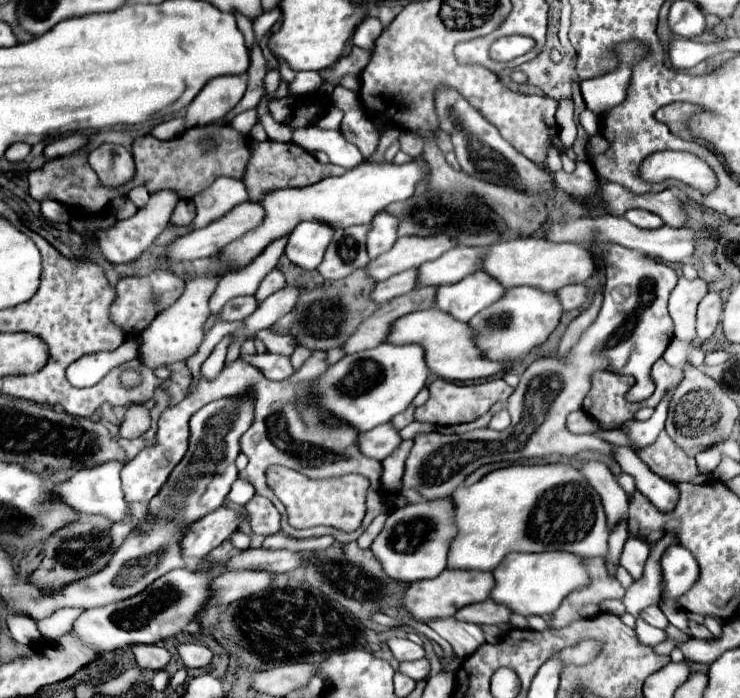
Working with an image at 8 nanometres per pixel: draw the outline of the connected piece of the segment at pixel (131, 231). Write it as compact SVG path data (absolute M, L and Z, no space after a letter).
M162 192L160 194L152 194L150 202L146 208L140 208L136 216L128 218L128 220L116 220L108 230L100 230L96 232L96 240L100 246L102 256L110 262L110 264L132 264L140 258L140 254L158 238L158 234L166 228L174 206L178 204L176 194L172 192Z

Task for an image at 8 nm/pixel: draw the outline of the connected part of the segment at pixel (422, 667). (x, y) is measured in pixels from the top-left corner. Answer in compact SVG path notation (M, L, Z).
M426 658L422 660L416 660L416 662L402 662L400 664L400 672L414 678L416 682L418 680L426 680L428 674L430 674L430 662Z

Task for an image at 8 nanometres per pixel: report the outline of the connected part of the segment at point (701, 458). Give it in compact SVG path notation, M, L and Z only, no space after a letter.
M704 450L704 454L696 456L696 464L698 464L698 472L700 474L712 474L714 468L720 462L720 450Z

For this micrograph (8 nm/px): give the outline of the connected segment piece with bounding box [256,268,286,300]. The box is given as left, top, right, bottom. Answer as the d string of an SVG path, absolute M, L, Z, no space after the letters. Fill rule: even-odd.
M278 268L270 270L270 272L266 274L266 278L262 280L258 292L256 292L256 300L264 300L264 298L268 298L268 296L274 294L276 290L280 290L280 286L284 286L284 284L286 284L286 278L284 278L282 270L278 270Z

